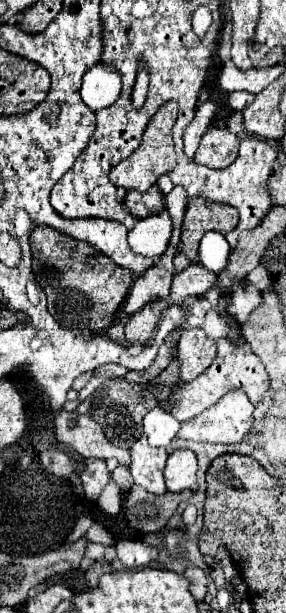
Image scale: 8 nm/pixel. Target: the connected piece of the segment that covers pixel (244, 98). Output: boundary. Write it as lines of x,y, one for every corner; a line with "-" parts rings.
232,92
232,94
228,94
228,106
232,110
244,110
252,102
254,102
254,94
250,94
250,92

